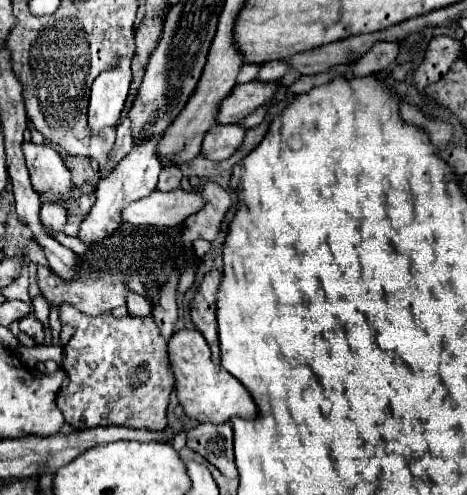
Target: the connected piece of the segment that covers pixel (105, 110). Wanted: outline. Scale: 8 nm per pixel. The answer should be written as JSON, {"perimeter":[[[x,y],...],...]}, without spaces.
{"perimeter":[[[120,60],[120,68],[102,72],[94,80],[88,106],[88,128],[92,136],[98,136],[104,128],[118,126],[132,80],[128,64],[130,60]]]}

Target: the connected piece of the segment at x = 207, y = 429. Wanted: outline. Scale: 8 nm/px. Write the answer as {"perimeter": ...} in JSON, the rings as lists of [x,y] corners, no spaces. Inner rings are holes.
{"perimeter":[[[198,424],[188,430],[188,448],[204,456],[226,478],[238,478],[234,450],[232,450],[232,424]]]}

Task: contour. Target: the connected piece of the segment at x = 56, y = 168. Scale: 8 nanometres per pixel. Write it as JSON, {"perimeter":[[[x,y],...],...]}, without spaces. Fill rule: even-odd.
{"perimeter":[[[24,142],[22,148],[32,188],[40,196],[56,196],[50,202],[70,208],[76,202],[72,198],[72,176],[70,170],[64,166],[60,154],[50,146],[36,146],[32,142]]]}

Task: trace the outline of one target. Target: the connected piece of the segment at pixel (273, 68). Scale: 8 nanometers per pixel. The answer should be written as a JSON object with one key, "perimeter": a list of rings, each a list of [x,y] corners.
{"perimeter":[[[266,62],[266,64],[262,64],[262,68],[260,68],[260,74],[258,74],[258,78],[260,80],[280,80],[282,76],[284,76],[284,72],[286,72],[286,62]]]}

